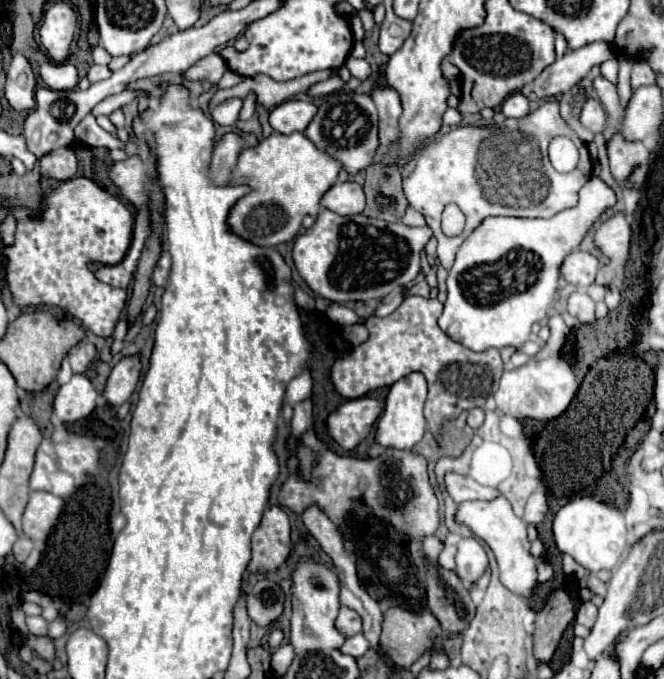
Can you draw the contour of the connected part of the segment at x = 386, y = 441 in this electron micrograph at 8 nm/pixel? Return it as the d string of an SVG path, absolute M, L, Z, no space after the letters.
M409 374L395 382L389 388L385 410L377 420L375 440L383 448L395 448L395 450L411 450L425 434L425 418L423 418L423 406L427 398L427 382L421 374Z

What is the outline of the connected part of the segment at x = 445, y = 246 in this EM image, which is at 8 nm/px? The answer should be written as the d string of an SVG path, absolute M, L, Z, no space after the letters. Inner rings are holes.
M557 100L543 102L535 112L529 112L519 120L507 118L503 124L483 128L457 126L437 140L421 146L415 160L415 170L403 180L401 186L407 202L425 216L427 226L433 230L439 242L437 258L445 270L453 266L453 258L461 242L467 240L473 228L477 228L487 216L551 218L567 208L573 208L577 204L577 194L591 178L593 168L587 146L563 122ZM557 134L571 138L581 152L575 172L561 174L547 158L547 144ZM449 202L455 202L467 216L465 230L453 238L441 232L441 212Z

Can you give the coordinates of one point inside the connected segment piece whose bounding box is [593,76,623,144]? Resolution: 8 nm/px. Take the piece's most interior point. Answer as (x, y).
(605, 90)

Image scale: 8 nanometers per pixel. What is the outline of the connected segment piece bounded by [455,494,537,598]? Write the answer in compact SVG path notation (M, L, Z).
M499 494L493 500L475 500L475 502L461 502L457 504L455 512L455 522L467 526L477 538L487 542L487 546L493 550L497 564L499 564L499 578L503 586L509 590L521 594L521 596L531 596L535 584L537 584L537 570L535 570L535 560L529 554L529 540L527 540L527 526L521 518L515 516L509 500Z

